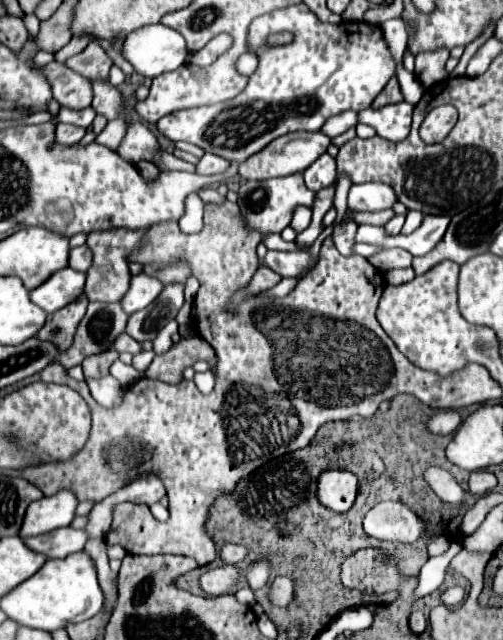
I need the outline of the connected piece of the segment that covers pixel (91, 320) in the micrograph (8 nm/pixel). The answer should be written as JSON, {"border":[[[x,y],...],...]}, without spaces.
{"border":[[[89,303],[89,309],[77,329],[73,349],[59,355],[59,363],[65,369],[81,365],[85,357],[113,349],[115,339],[125,333],[127,317],[121,313],[119,303]]]}

